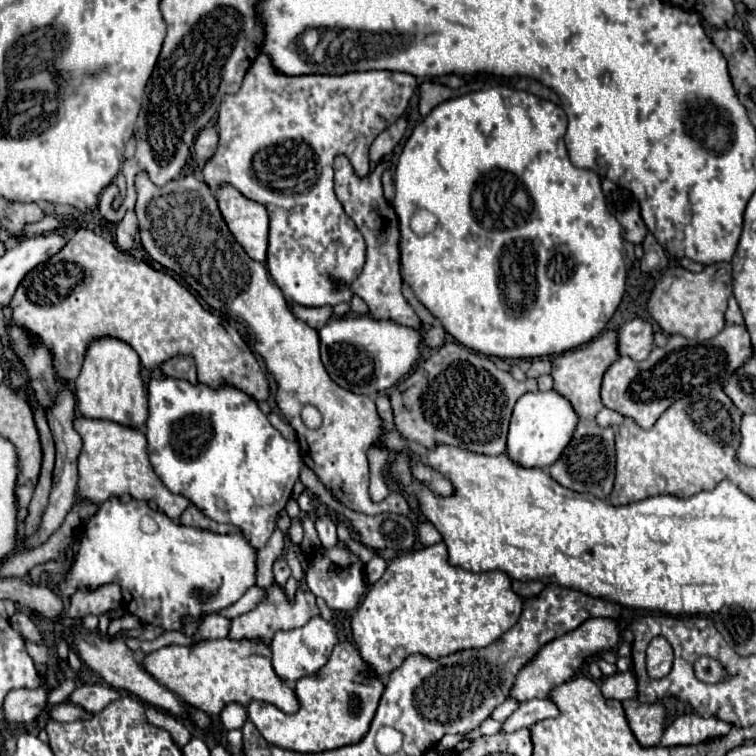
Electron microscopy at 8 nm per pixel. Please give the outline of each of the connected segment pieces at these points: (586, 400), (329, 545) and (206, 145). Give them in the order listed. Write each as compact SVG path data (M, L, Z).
M613 327L613 329L605 331L601 337L587 343L585 347L557 355L553 359L551 377L555 381L555 391L559 391L563 397L567 397L571 401L573 409L577 411L577 415L581 419L595 419L595 415L603 409L603 403L599 397L601 379L603 379L605 369L609 369L609 365L617 357L619 357L619 353L617 353L617 327Z
M323 515L315 521L315 527L317 527L317 533L319 533L319 539L321 539L321 545L325 549L333 549L333 545L339 543L337 539L337 527L335 523L329 519L329 515Z
M205 127L197 133L193 149L195 149L195 157L199 161L207 161L209 157L213 157L217 147L217 129L215 127Z

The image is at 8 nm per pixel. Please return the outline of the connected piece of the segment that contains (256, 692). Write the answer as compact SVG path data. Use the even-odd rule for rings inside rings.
M211 639L195 643L193 647L169 645L159 651L145 655L143 667L169 691L173 691L183 703L203 709L207 715L219 715L229 703L239 703L243 707L249 701L265 701L277 705L285 713L295 713L299 709L297 695L271 665L271 647L265 639Z

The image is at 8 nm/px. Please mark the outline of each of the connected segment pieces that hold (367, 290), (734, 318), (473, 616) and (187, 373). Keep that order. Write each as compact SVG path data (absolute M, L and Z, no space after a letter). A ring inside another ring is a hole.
M345 155L335 157L335 165L333 165L333 169L335 169L335 193L337 193L339 201L343 203L343 209L347 211L347 215L355 221L357 229L363 233L365 245L367 245L367 259L365 259L363 271L349 285L349 289L353 295L359 295L367 303L369 313L375 319L391 319L399 325L409 325L409 327L419 329L421 321L401 293L399 221L397 221L393 205L383 197L383 189L381 189L381 175L389 167L391 167L391 161L381 161L381 163L377 163L375 169L369 171L369 175L359 177Z
M733 295L729 297L729 309L727 309L727 313L725 313L725 319L727 319L727 323L743 323L739 305L737 305L737 301L735 301Z
M445 543L419 547L409 553L397 555L389 565L385 575L367 591L359 611L353 615L351 629L353 641L359 645L361 657L369 663L371 673L383 677L397 669L407 655L421 653L425 657L437 659L439 655L449 655L461 649L485 647L501 633L511 629L523 611L523 599L511 589L511 579L501 571L483 571L473 573L461 567L453 567L447 563L447 547Z
M177 355L177 357L167 359L165 363L159 365L159 371L167 377L177 377L177 379L187 379L191 383L197 383L195 363L193 363L193 359L189 363L189 357L185 357L185 355Z

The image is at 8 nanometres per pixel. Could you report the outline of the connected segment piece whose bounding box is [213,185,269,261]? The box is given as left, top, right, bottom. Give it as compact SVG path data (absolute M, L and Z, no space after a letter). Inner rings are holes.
M219 185L213 195L217 197L221 215L237 243L255 261L265 261L269 229L267 209L255 201L249 201L231 185Z

